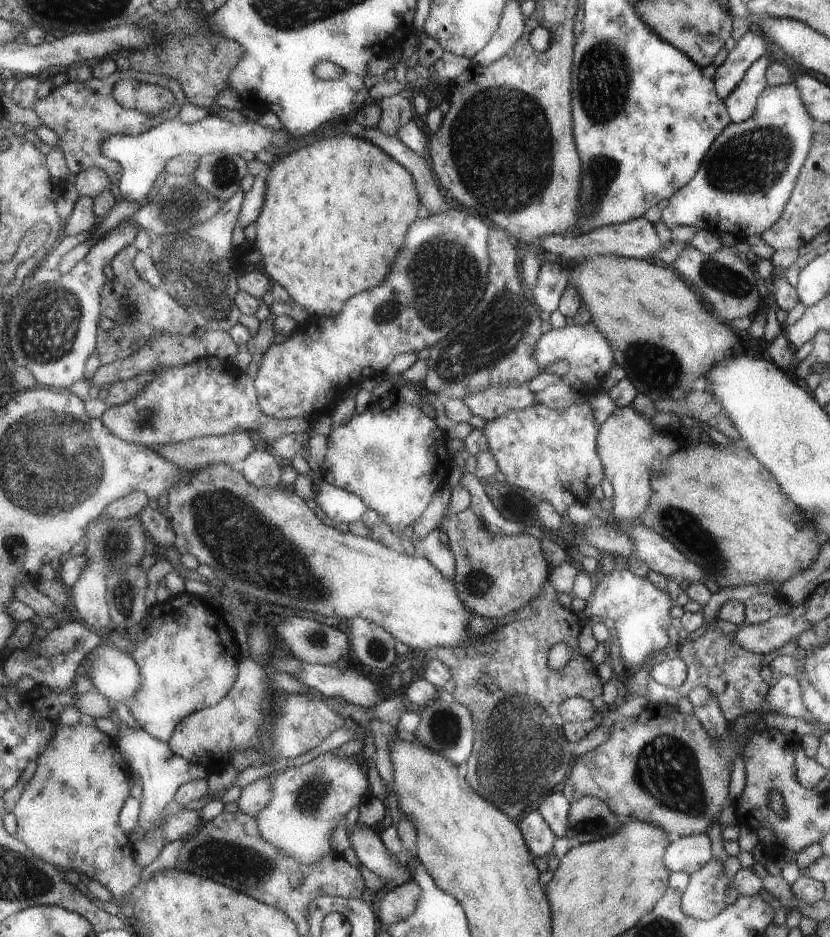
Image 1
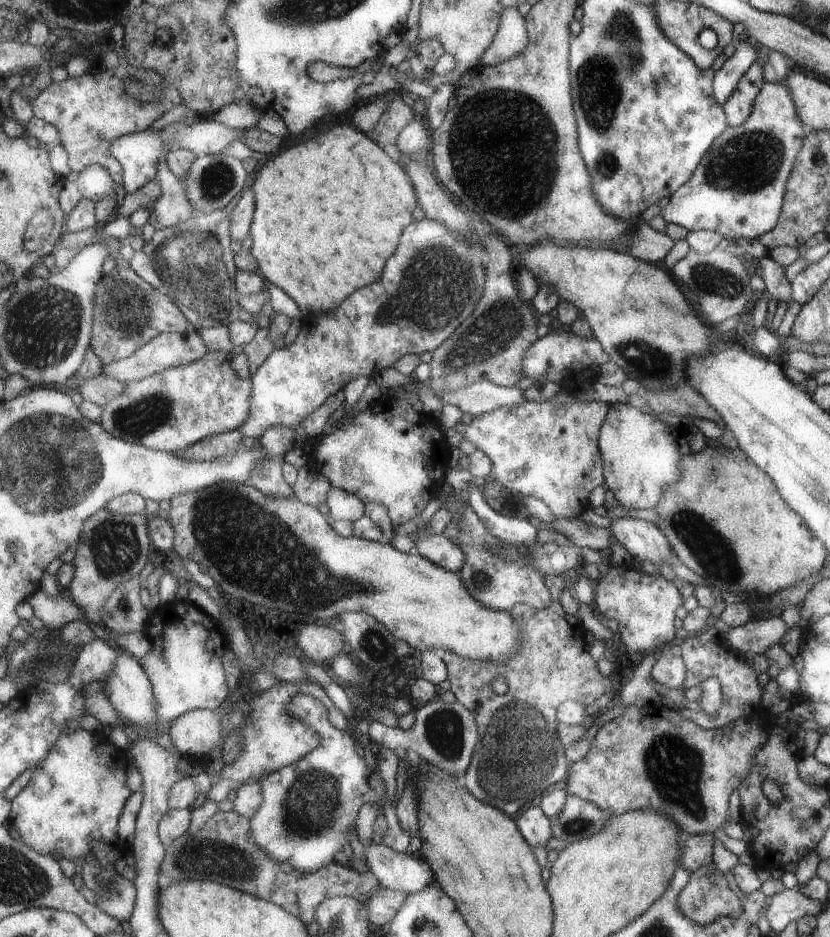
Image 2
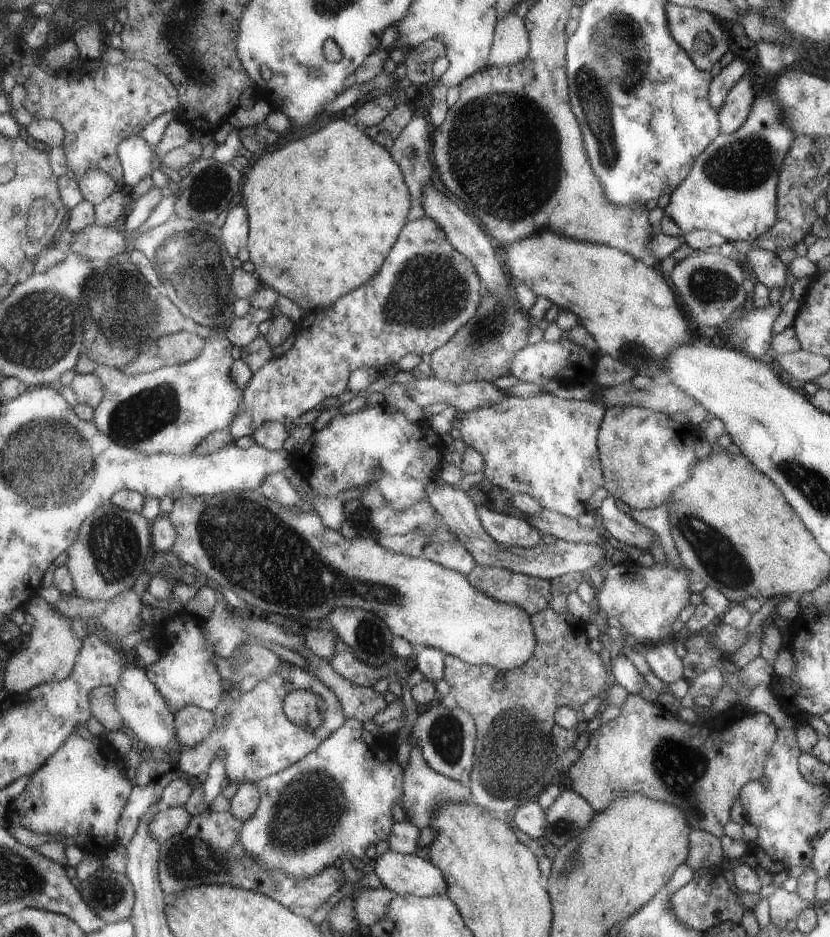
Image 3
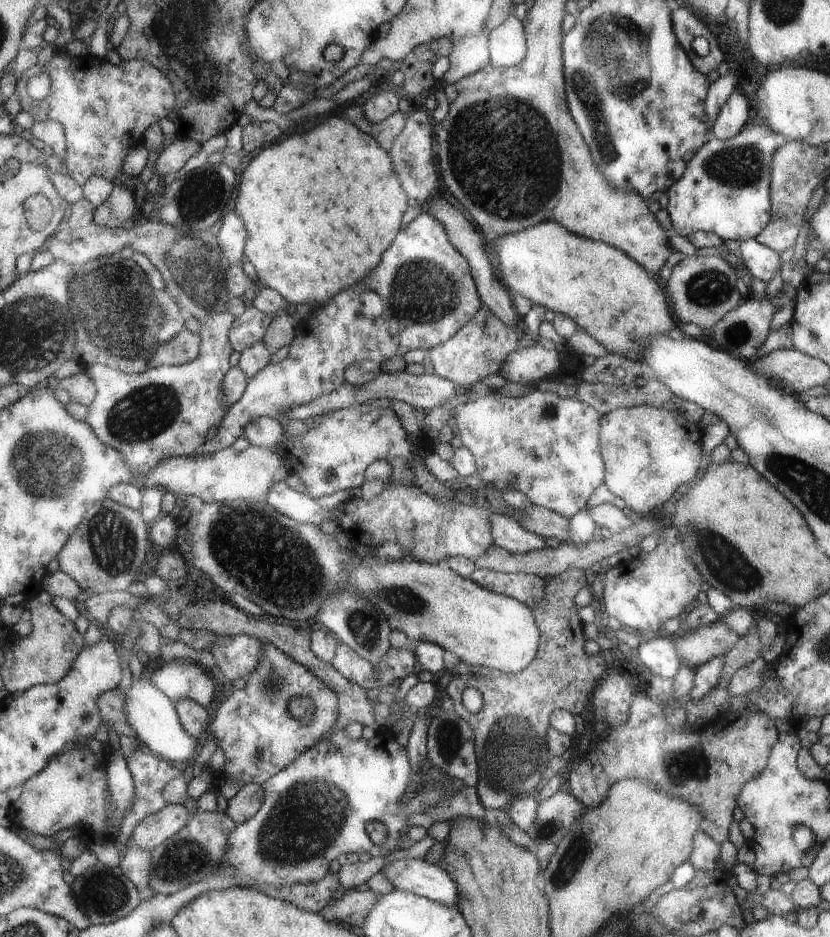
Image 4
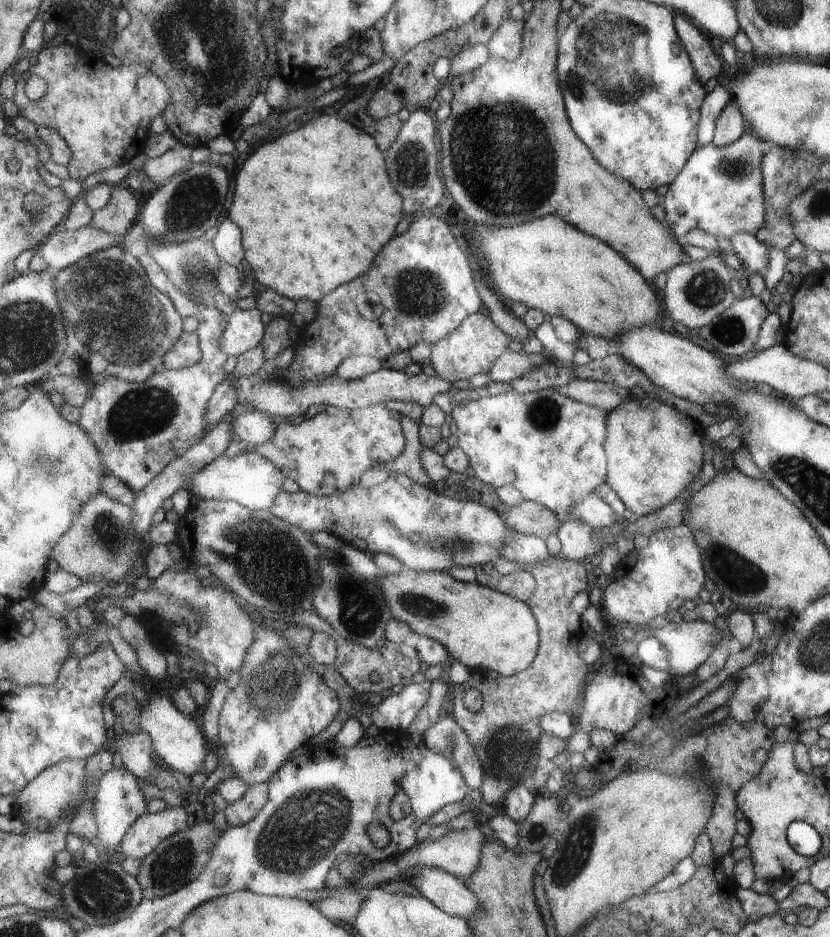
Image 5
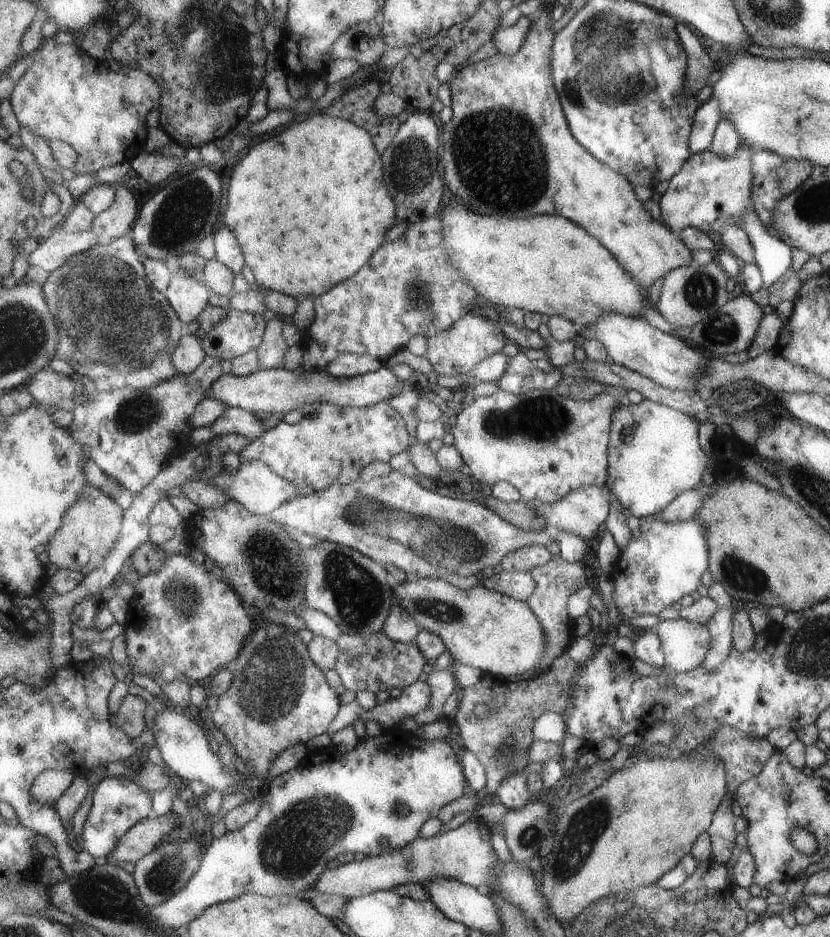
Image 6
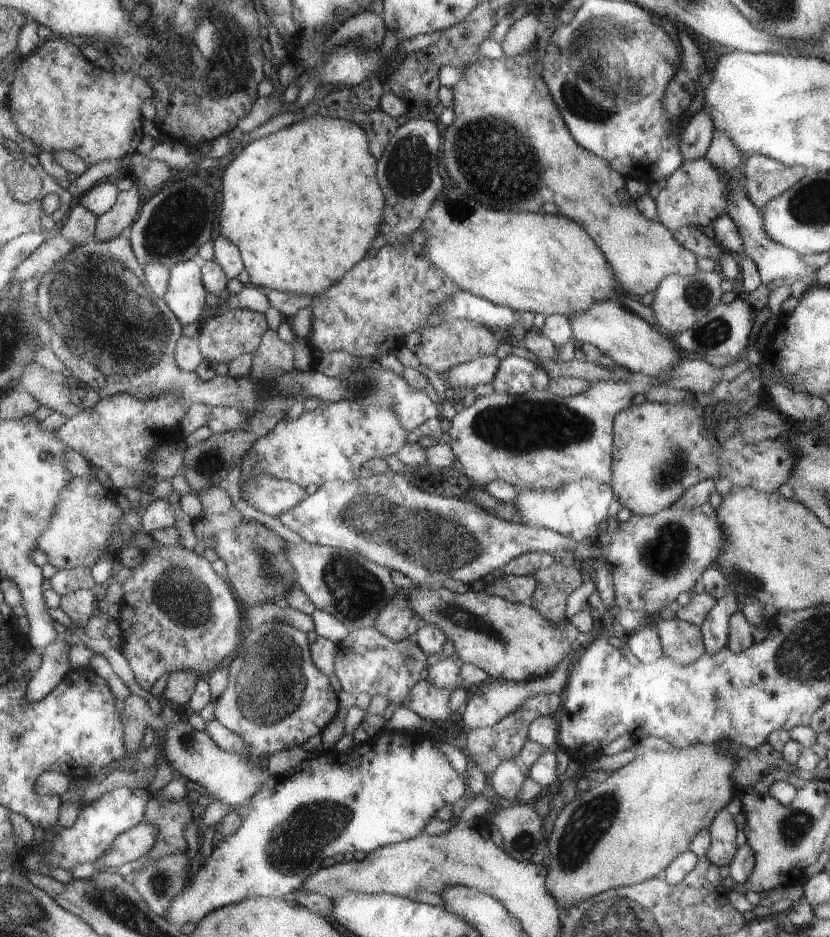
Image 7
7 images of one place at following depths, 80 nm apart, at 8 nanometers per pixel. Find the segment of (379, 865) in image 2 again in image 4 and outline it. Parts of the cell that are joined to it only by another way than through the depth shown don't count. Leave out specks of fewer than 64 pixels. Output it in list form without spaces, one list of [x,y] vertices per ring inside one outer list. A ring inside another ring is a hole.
[[[422,859],[390,862],[382,873],[400,891],[413,893],[443,904],[457,904],[457,886],[439,863]]]

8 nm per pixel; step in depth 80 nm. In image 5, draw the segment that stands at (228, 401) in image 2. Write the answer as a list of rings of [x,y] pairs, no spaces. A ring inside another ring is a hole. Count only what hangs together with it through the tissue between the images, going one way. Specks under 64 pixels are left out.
[[[215,306],[202,307],[196,314],[199,322],[196,333],[200,336],[202,359],[193,366],[182,369],[164,368],[142,383],[99,373],[88,374],[96,384],[93,396],[81,407],[82,415],[77,424],[89,433],[94,443],[97,443],[105,466],[135,492],[143,491],[165,467],[169,466],[169,463],[191,450],[207,434],[204,434],[203,428],[209,425],[206,419],[209,401],[216,388],[229,375],[225,372],[225,362],[229,355],[221,348],[221,337],[227,328],[229,317],[230,315]]]

